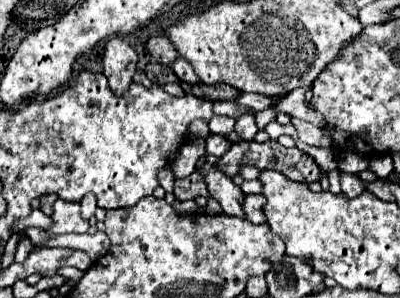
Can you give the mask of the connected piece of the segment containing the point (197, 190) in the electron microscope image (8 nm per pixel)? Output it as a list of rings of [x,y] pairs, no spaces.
[[[191,173],[189,177],[183,179],[175,179],[175,189],[173,189],[175,199],[179,201],[187,201],[187,199],[195,199],[195,197],[209,196],[207,187],[203,183],[203,177],[199,173]]]

